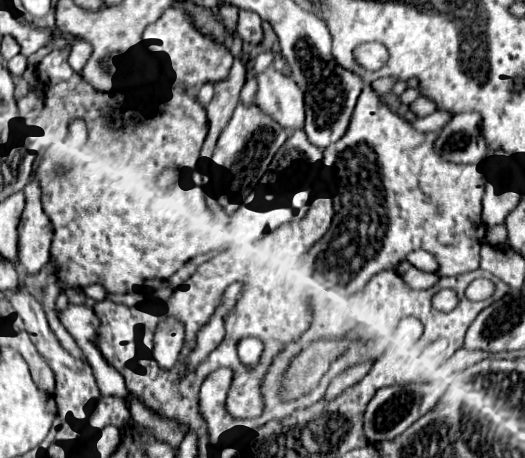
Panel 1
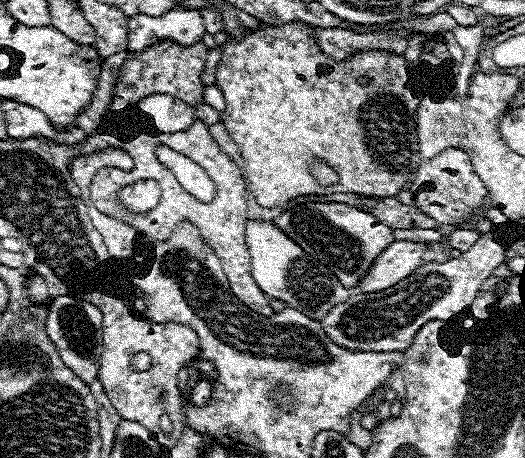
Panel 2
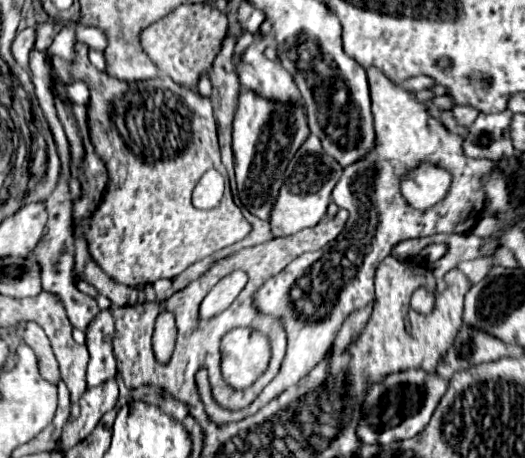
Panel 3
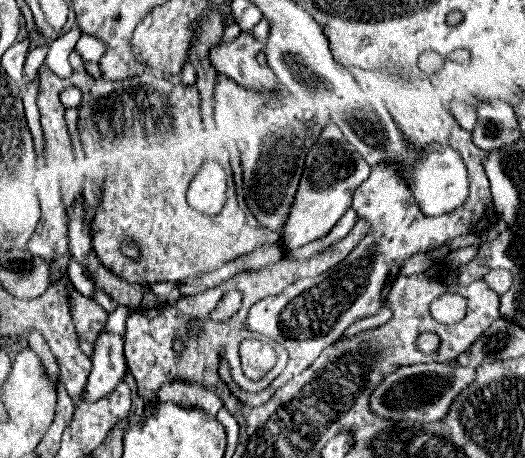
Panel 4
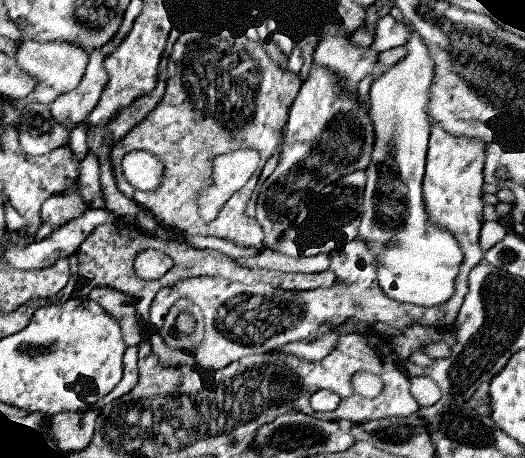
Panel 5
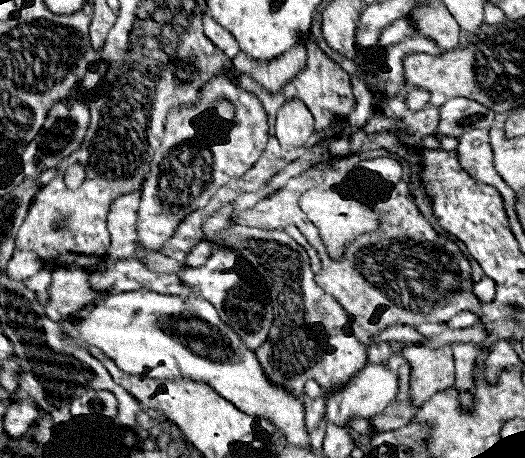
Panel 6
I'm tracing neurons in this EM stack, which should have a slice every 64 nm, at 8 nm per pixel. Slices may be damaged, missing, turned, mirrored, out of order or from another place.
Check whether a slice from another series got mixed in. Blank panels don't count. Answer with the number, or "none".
none

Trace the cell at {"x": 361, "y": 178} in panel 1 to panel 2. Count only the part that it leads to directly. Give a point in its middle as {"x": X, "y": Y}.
{"x": 183, "y": 283}

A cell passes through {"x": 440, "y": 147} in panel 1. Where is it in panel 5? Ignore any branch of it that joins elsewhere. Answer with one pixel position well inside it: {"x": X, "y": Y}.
{"x": 514, "y": 256}

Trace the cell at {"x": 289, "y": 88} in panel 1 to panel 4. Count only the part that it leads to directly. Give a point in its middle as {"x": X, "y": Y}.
{"x": 237, "y": 62}

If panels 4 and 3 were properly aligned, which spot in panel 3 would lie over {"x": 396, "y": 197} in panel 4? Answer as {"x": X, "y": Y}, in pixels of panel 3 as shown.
{"x": 378, "y": 197}

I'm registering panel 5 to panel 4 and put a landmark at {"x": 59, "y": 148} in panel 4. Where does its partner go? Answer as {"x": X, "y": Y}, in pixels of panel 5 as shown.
{"x": 143, "y": 50}

